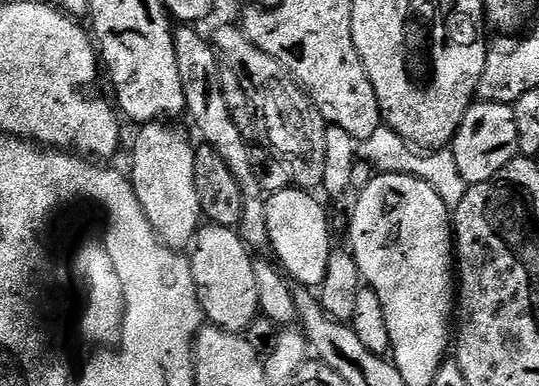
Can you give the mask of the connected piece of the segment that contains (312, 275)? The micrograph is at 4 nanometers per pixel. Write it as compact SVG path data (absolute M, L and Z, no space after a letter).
M291 186L268 196L265 201L269 247L277 254L276 262L286 276L305 289L320 288L327 277L329 253L335 247L335 243L329 240L329 215L313 195L316 194Z

